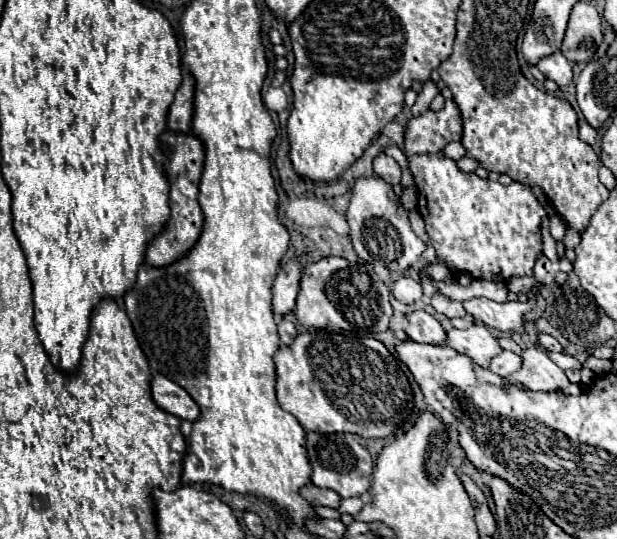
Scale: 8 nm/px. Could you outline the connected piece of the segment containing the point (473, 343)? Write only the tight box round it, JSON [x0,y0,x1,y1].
[447,325,503,367]

